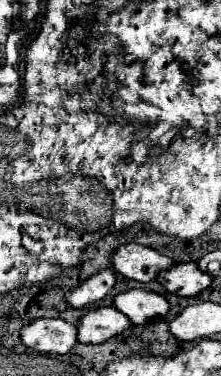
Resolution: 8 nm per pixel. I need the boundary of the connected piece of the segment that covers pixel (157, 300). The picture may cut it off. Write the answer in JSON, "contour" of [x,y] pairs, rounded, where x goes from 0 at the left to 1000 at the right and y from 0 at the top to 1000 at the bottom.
{"contour":[[[597,766],[516,787],[516,819],[570,835],[597,862],[661,862],[670,851],[733,846],[760,830],[760,803],[706,777]]]}

